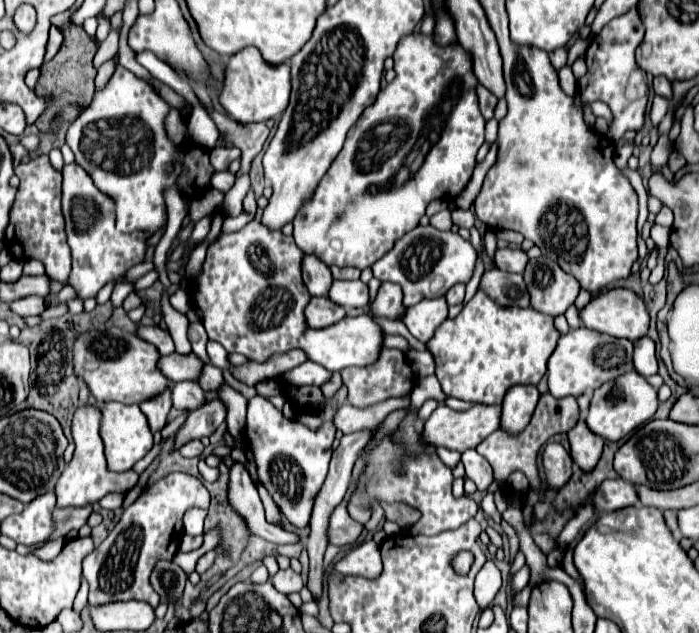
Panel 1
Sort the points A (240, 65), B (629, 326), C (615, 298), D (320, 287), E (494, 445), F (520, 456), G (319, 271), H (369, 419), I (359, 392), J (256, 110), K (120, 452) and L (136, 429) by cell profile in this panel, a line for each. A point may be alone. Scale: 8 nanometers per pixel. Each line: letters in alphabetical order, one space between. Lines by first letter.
A J
B C
D G
E F
H
I
K L

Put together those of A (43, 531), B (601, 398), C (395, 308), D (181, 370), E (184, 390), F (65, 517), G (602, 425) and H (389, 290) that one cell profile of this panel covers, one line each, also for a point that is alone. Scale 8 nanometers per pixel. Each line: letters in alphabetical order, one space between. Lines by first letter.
A
B G
C H
D
E
F

